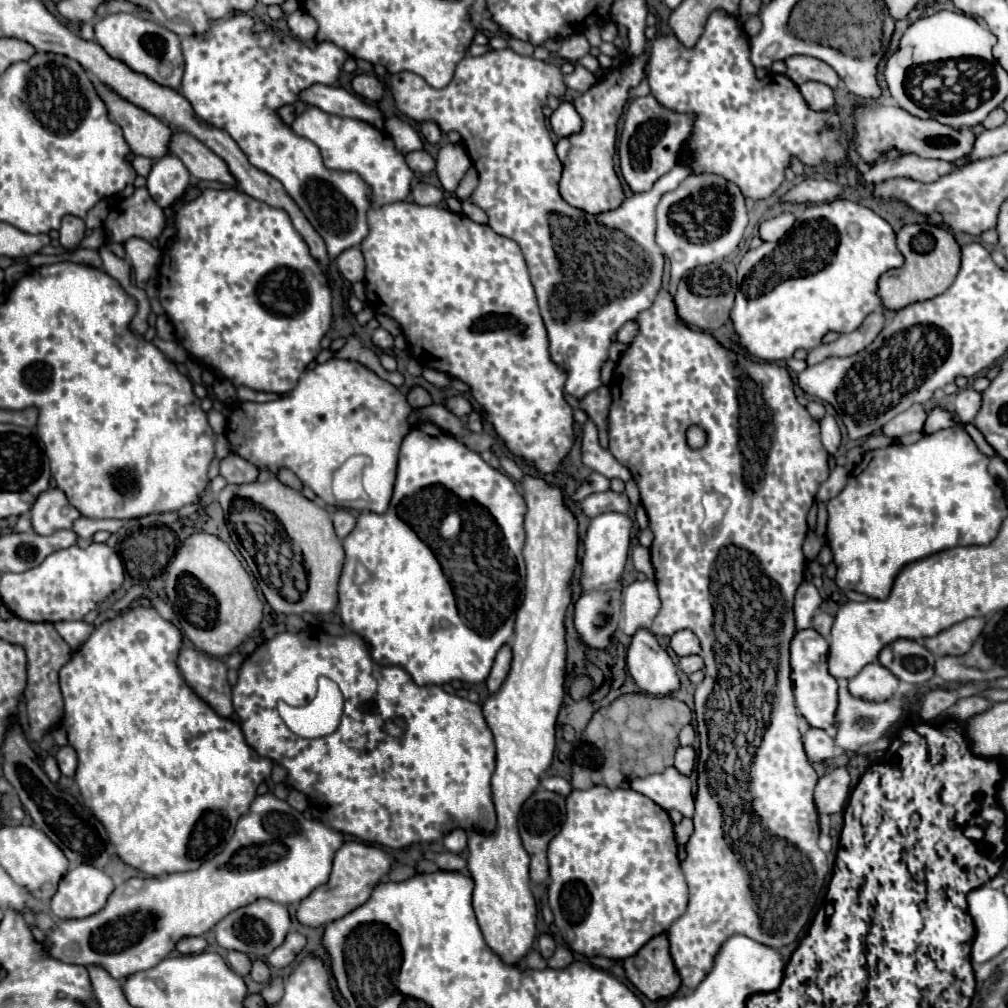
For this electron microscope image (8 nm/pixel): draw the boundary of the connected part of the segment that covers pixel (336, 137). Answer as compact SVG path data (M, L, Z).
M308 106L294 120L292 130L298 136L312 140L320 148L326 168L340 170L340 172L356 172L370 186L370 202L374 206L400 202L400 200L406 200L406 196L410 194L410 182L414 172L404 162L404 156L396 152L392 138L386 132L378 130L376 126L358 122L352 118L332 116L322 112L316 106Z

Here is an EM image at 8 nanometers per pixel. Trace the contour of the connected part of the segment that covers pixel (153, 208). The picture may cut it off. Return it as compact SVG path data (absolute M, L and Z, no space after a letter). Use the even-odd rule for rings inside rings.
M136 188L134 194L116 204L104 220L110 238L120 244L132 236L152 242L162 234L164 226L164 210L148 196L146 188Z

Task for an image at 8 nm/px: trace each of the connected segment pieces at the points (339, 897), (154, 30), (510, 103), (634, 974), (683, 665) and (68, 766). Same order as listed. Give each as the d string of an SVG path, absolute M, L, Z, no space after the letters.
M356 840L346 842L334 856L334 868L332 868L330 880L326 882L326 886L314 890L308 898L300 902L296 918L304 926L322 926L346 916L350 910L358 908L370 898L376 884L390 872L392 866L394 866L394 860L378 846L356 842Z
M108 14L100 22L96 22L96 42L114 58L126 62L132 70L146 74L150 80L178 88L184 74L184 58L180 50L180 38L172 30L160 26L154 20L146 20L138 14Z
M492 50L492 52L486 52L484 56L466 56L458 66L456 66L456 74L454 74L454 80L442 88L442 90L436 90L432 86L426 84L426 80L414 72L398 72L398 74L392 74L390 76L390 88L392 88L392 94L394 94L394 100L396 100L396 106L412 120L416 122L422 122L422 120L432 120L432 122L438 122L440 130L442 132L450 132L450 130L456 130L460 132L466 148L468 148L468 156L472 158L474 162L474 168L478 170L478 176L480 176L480 182L476 186L476 190L472 192L470 200L480 206L490 222L488 226L500 234L500 236L506 236L506 238L512 238L520 244L522 248L522 254L526 258L526 264L528 264L528 270L530 270L530 278L532 278L532 284L534 284L534 290L536 290L536 296L538 296L538 306L540 306L540 314L544 318L544 326L548 330L548 342L550 342L550 358L552 362L562 370L566 372L566 386L564 386L564 392L566 394L572 394L574 398L582 400L588 392L596 390L598 386L602 386L602 380L600 380L600 368L602 368L602 362L608 360L608 346L610 346L610 338L612 334L618 332L620 326L624 326L626 322L634 320L642 310L650 308L654 298L656 298L656 292L660 290L662 286L662 268L664 268L664 256L654 240L654 234L656 234L656 218L654 218L654 210L656 210L656 204L658 200L662 198L662 194L666 194L668 190L674 190L686 176L692 174L692 168L688 166L674 166L668 174L664 174L654 186L652 190L648 192L642 192L642 194L634 194L630 198L626 198L618 208L614 210L608 210L608 212L602 212L602 214L588 214L584 210L578 210L574 206L570 206L568 202L562 200L560 196L558 185L562 174L562 164L554 152L554 142L550 138L550 132L546 130L546 124L544 124L544 114L542 114L542 106L546 104L546 98L548 94L554 94L556 90L566 90L564 82L562 82L562 72L560 68L548 64L548 62L542 62L542 60L536 60L532 56L522 56L522 54L516 54L514 50Z
M668 934L652 938L634 956L624 960L630 982L650 1000L670 998L680 988L680 976L670 956Z
M698 654L684 656L684 658L680 658L680 670L686 674L692 674L696 670L704 670L704 658Z
M62 746L56 754L56 760L58 760L58 766L60 766L60 772L64 776L74 776L76 772L76 766L78 766L78 758L76 758L76 752L72 746Z

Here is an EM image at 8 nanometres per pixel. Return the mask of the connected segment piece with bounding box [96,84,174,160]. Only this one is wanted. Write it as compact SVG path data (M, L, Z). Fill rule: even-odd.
M96 86L100 98L108 106L110 118L122 128L124 140L130 144L132 152L148 158L162 158L168 154L168 144L172 140L174 130L158 120L156 116L144 112L142 108L122 100L116 92L106 86Z

